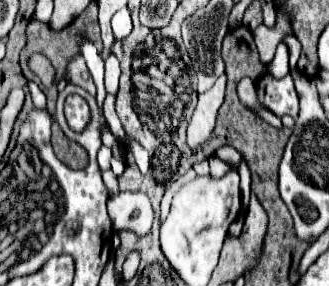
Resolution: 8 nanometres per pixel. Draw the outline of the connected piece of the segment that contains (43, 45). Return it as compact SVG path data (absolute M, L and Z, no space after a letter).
M32 18L28 28L26 28L26 34L28 34L28 42L26 42L26 46L22 50L22 56L20 56L20 66L22 66L24 76L30 78L30 80L38 80L28 70L26 60L30 58L32 52L42 52L42 54L48 56L48 60L56 68L56 80L64 80L68 62L72 58L80 56L80 46L70 44L70 30L56 32L46 22L40 22L40 20Z

